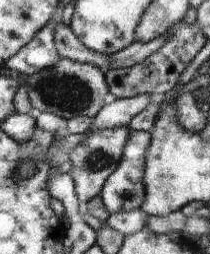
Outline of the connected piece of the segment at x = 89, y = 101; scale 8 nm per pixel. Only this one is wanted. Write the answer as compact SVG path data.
M60 58L57 64L53 64L53 68L43 68L41 72L35 72L31 76L24 76L21 85L27 90L35 113L53 113L66 121L75 116L93 119L99 109L105 105L104 99L109 93L104 73L100 68L89 63L77 62L66 58Z

